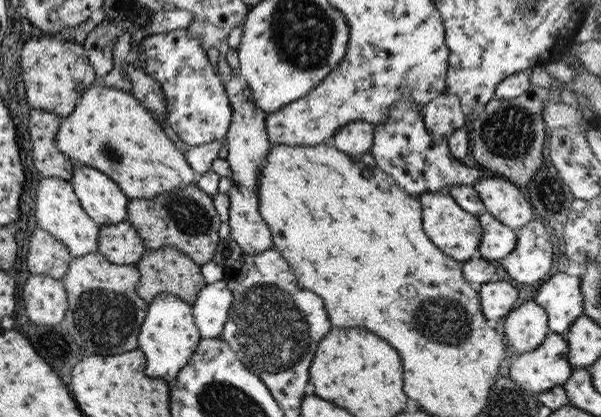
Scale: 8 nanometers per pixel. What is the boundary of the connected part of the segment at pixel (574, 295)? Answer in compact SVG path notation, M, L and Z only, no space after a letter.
M557 272L537 289L533 301L546 312L549 332L564 336L571 322L582 315L579 283L579 277Z

